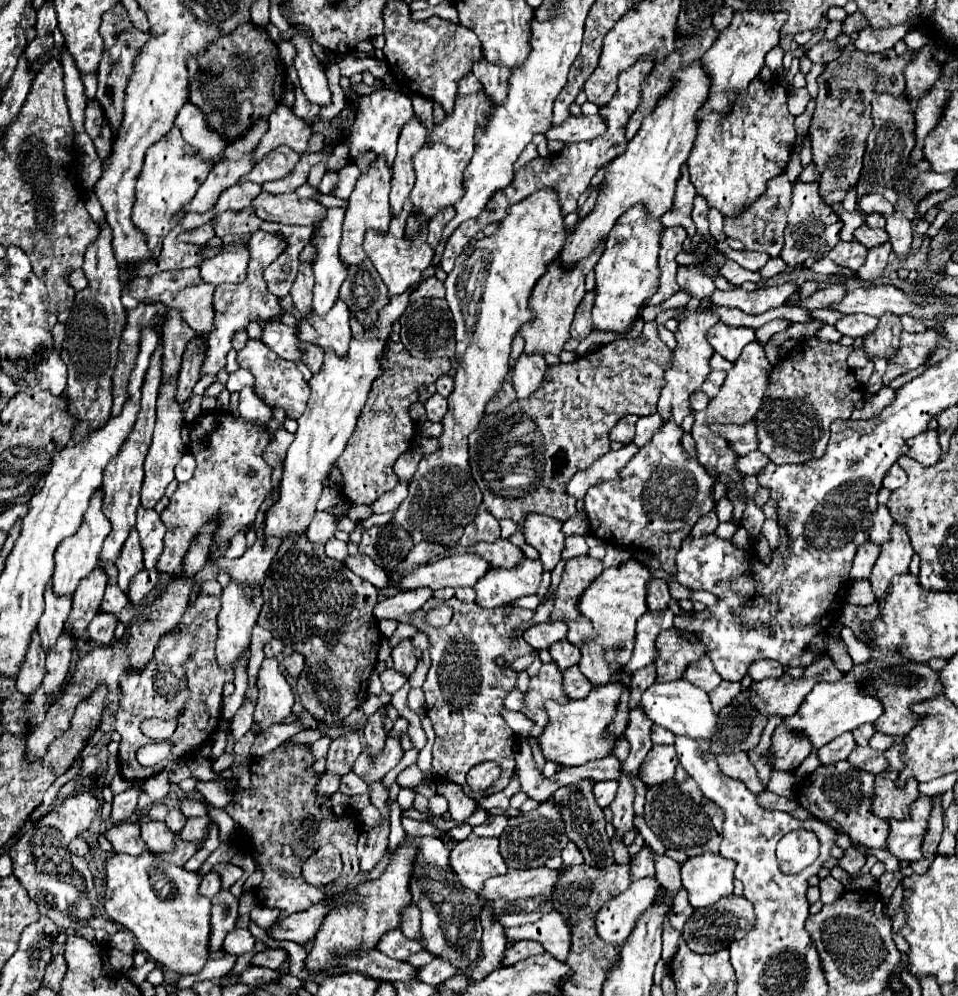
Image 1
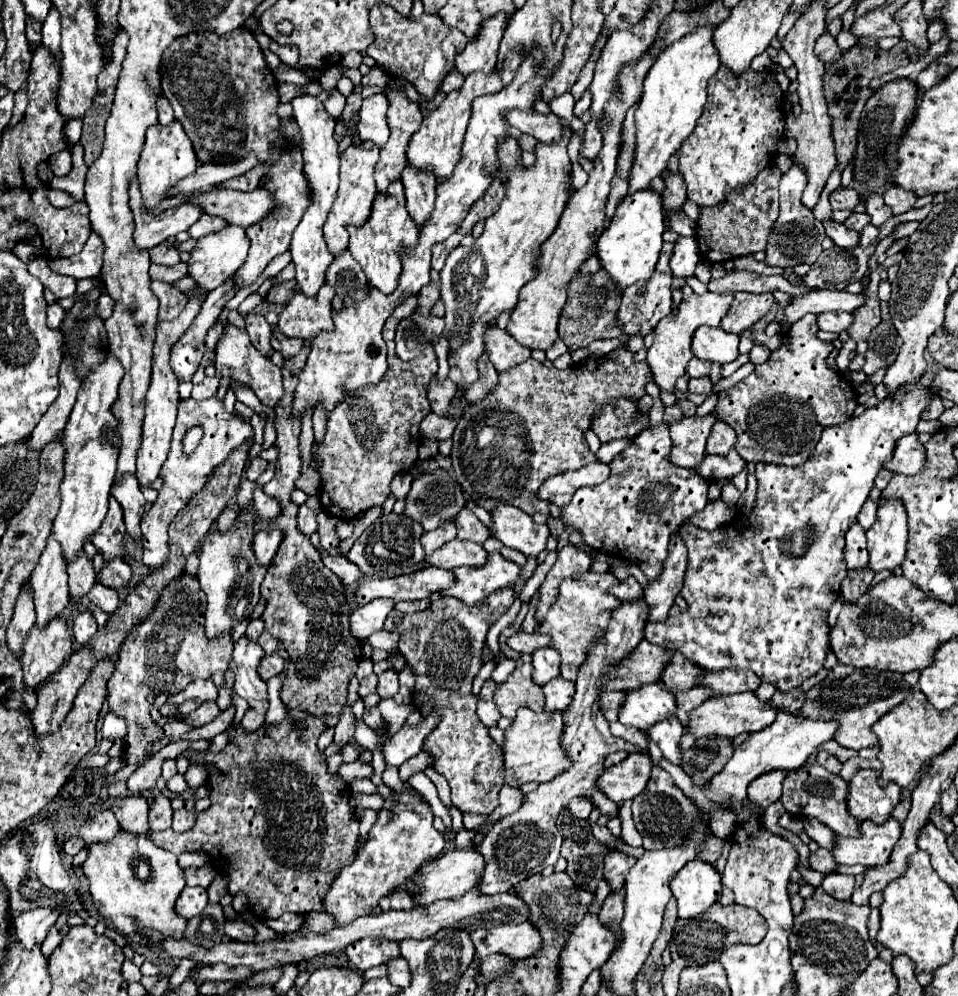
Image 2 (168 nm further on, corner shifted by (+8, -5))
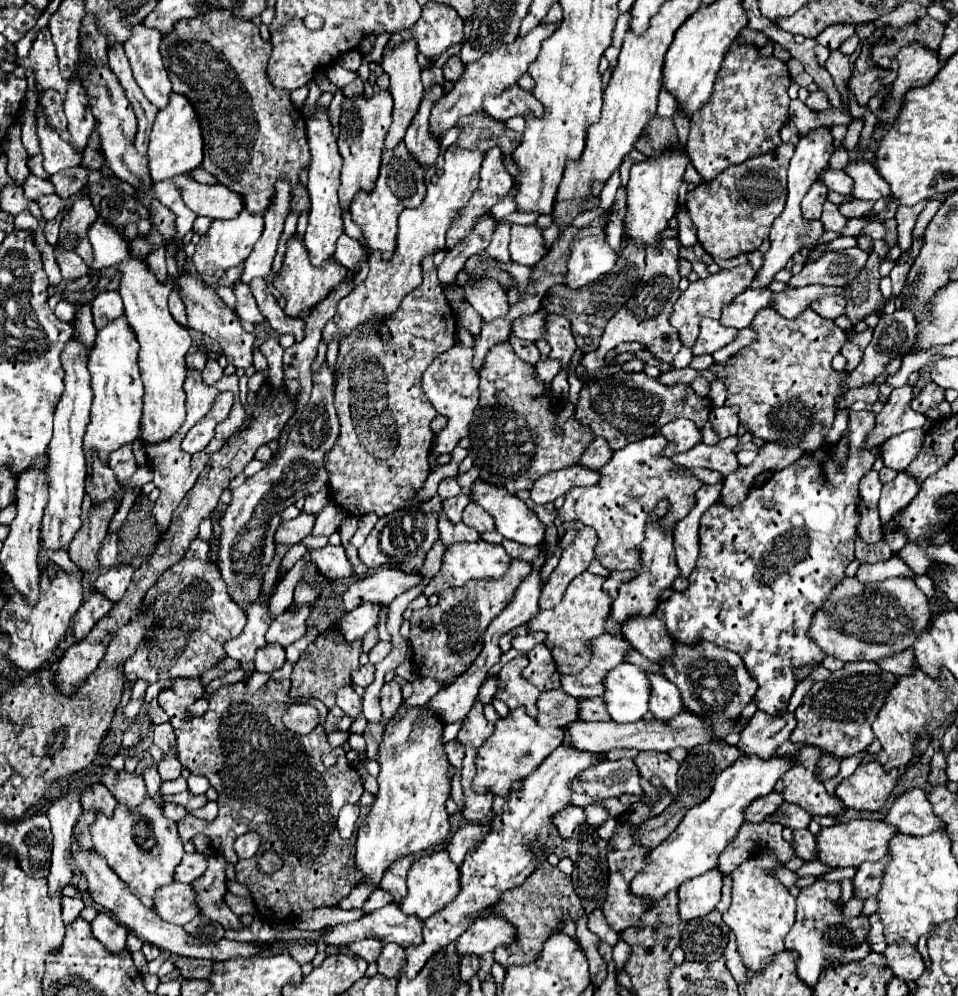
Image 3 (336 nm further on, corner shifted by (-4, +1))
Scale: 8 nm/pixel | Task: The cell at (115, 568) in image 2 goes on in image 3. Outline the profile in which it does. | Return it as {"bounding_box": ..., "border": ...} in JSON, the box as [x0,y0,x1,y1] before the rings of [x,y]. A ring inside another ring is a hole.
{"bounding_box":[99,532,117,568],"border":[[[109,532],[103,540],[103,546],[99,548],[99,562],[101,568],[111,568],[117,564],[117,534]]]}

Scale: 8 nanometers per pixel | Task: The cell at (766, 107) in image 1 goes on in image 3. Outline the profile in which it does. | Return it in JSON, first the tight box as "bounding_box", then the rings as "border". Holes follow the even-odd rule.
{"bounding_box":[687,46,791,182],"border":[[[755,46],[729,48],[715,78],[711,98],[699,112],[691,116],[687,154],[705,182],[713,180],[727,166],[771,152],[781,144],[779,130],[789,118],[789,84],[791,78],[787,64],[775,56],[763,58]]]}

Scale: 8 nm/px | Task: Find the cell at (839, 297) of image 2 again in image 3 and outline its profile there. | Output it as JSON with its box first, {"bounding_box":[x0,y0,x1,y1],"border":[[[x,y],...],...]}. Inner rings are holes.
{"bounding_box":[773,286,843,318],"border":[[[803,286],[803,288],[785,288],[783,292],[773,294],[773,308],[777,314],[785,318],[797,318],[809,304],[823,294],[843,294],[841,288],[835,286]]]}

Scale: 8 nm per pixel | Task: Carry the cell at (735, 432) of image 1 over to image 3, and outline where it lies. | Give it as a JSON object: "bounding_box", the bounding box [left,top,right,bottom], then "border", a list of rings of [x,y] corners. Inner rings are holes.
{"bounding_box":[709,406,739,438],"border":[[[719,406],[719,408],[713,408],[711,410],[709,422],[711,422],[713,430],[719,434],[719,438],[735,436],[737,434],[737,428],[739,428],[739,414],[737,414],[735,408]]]}

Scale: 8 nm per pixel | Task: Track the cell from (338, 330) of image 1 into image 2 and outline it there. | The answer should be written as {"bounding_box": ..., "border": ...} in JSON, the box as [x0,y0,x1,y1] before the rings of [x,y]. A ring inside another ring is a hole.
{"bounding_box":[279,284,335,340],"border":[[[323,284],[319,294],[313,298],[305,298],[301,292],[297,292],[279,314],[279,332],[301,340],[313,340],[323,330],[331,332],[335,326],[331,320],[333,296],[335,290],[329,284]]]}

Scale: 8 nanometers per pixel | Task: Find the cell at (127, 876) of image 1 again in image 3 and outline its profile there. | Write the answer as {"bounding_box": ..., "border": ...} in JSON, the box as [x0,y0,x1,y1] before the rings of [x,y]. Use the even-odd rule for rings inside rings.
{"bounding_box":[91,794,183,908],"border":[[[147,794],[143,806],[127,810],[127,806],[117,804],[113,816],[97,814],[91,826],[93,848],[103,854],[115,870],[115,874],[129,886],[129,890],[147,906],[153,908],[153,896],[157,886],[173,884],[173,870],[183,858],[183,842],[177,832],[177,824],[163,816],[161,806]]]}

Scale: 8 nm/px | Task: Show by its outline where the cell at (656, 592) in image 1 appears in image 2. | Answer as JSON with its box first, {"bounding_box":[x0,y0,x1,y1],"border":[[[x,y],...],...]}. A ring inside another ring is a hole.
{"bounding_box":[613,578,643,602],"border":[[[627,578],[619,586],[613,588],[613,594],[623,598],[625,602],[635,602],[635,600],[643,598],[643,588],[641,588],[641,584],[635,578]]]}

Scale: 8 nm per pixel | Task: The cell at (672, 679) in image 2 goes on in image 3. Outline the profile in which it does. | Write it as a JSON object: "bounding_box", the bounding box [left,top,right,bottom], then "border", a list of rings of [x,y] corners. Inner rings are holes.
{"bounding_box":[621,614,673,662],"border":[[[655,614],[651,618],[627,618],[621,626],[621,634],[651,662],[665,660],[673,654],[673,640]]]}

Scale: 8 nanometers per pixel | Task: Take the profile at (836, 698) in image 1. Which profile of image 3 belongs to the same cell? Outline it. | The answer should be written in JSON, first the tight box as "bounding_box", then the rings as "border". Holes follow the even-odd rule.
{"bounding_box":[631,756,791,902],"border":[[[741,756],[733,766],[723,770],[713,786],[711,796],[699,806],[691,808],[677,830],[671,832],[661,846],[651,850],[645,870],[631,882],[631,892],[635,896],[647,896],[651,902],[657,902],[669,890],[677,890],[689,878],[717,868],[719,854],[735,838],[743,824],[743,810],[753,800],[769,794],[775,782],[791,768],[791,764],[791,758],[761,760],[757,756]]]}

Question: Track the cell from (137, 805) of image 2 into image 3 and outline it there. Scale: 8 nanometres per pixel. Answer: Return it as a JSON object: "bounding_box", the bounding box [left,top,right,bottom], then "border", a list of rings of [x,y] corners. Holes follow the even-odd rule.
{"bounding_box":[103,768,147,808],"border":[[[105,768],[103,770],[103,784],[111,790],[111,794],[117,798],[117,802],[121,802],[129,808],[139,806],[147,794],[143,778],[135,772],[133,774],[127,772],[127,770],[113,774],[111,768]]]}

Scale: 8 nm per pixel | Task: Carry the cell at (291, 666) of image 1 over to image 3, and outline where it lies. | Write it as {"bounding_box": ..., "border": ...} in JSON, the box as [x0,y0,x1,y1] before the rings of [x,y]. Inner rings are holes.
{"bounding_box":[253,644,285,672],"border":[[[265,644],[263,648],[259,648],[253,660],[257,672],[273,672],[281,668],[283,662],[285,662],[285,650],[275,644]]]}

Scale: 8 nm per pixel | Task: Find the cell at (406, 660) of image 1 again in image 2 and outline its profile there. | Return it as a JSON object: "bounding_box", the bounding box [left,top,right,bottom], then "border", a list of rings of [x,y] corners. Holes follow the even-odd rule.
{"bounding_box":[377,668,399,698],"border":[[[393,668],[385,670],[381,676],[379,676],[379,684],[377,684],[377,694],[381,698],[391,698],[399,692],[399,680],[397,680],[397,672]]]}

